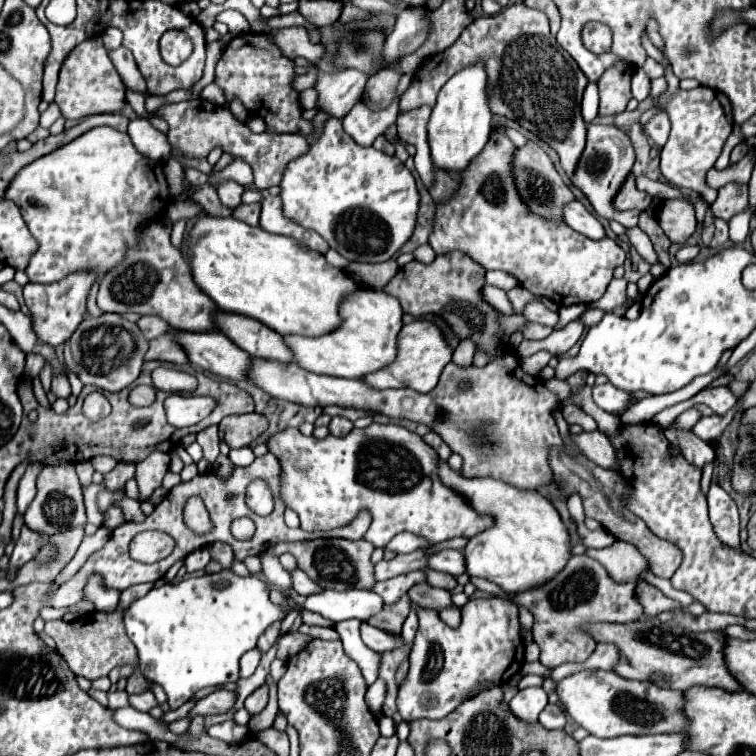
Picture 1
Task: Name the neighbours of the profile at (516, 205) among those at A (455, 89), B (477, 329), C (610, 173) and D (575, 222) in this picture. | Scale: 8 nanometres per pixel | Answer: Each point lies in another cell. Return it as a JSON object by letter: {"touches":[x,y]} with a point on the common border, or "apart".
{"A":{"touches":[481,151]},"B":{"touches":[466,255]},"C":"apart","D":{"touches":[581,233]}}

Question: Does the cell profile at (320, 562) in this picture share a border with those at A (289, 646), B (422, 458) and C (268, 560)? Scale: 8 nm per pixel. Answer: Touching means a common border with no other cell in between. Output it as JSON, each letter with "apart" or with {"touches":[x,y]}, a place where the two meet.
{"A":"apart","B":{"touches":[370,542]},"C":{"touches":[272,554]}}

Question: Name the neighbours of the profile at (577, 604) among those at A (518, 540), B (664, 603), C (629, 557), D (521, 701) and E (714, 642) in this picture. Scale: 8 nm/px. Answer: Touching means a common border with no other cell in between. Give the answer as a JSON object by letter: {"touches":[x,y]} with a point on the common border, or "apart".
{"A":{"touches":[544,582]},"B":{"touches":[639,601]},"C":{"touches":[607,571]},"D":"apart","E":{"touches":[608,623]}}

